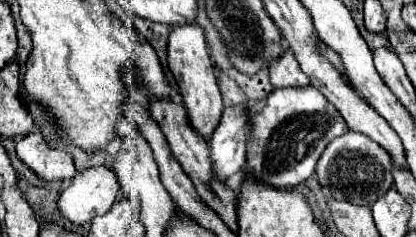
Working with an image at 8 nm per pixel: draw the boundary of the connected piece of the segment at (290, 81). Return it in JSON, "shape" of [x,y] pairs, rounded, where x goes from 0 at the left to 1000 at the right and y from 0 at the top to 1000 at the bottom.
{"shape":[[[685,207],[671,249],[647,274],[647,316],[661,367],[724,367],[743,359],[743,325],[724,300],[709,224],[700,207]]]}

